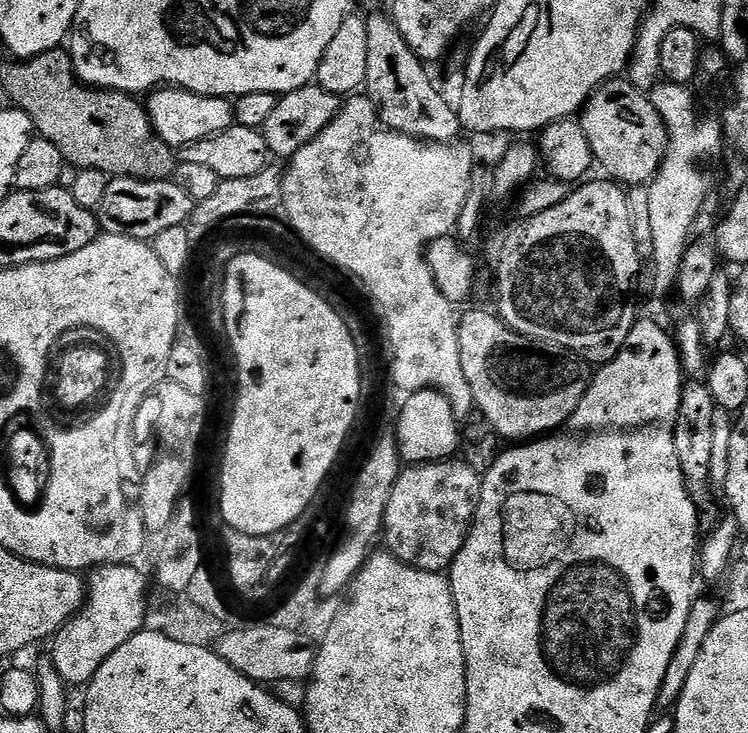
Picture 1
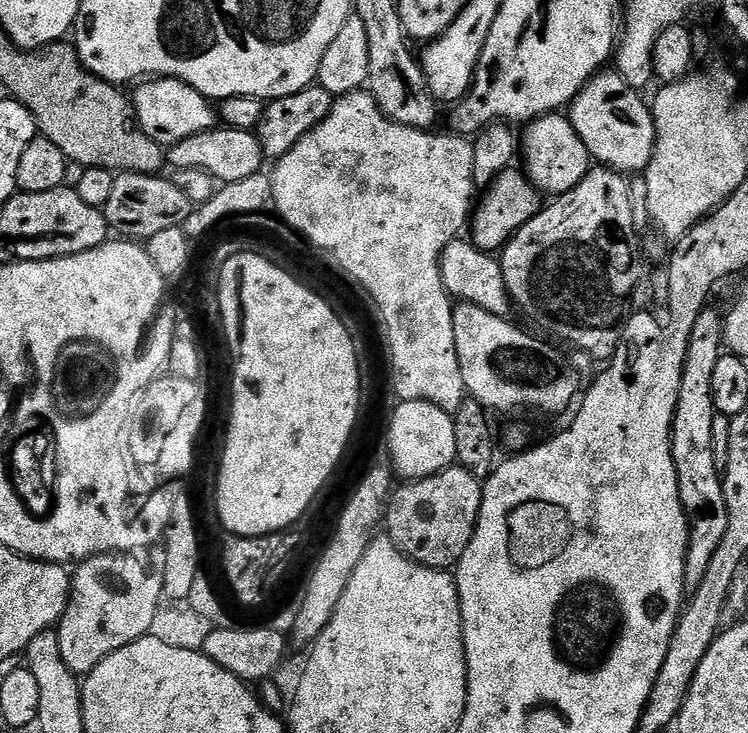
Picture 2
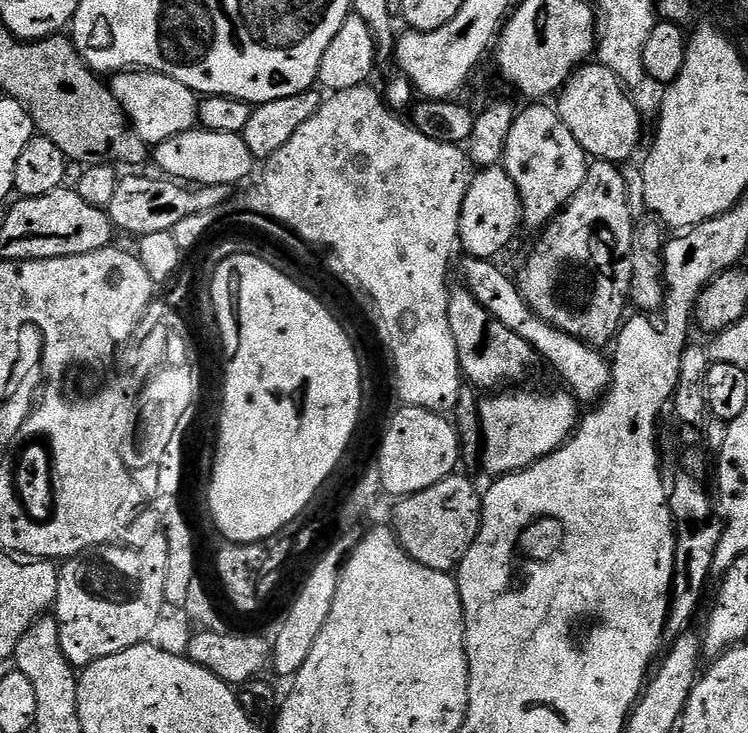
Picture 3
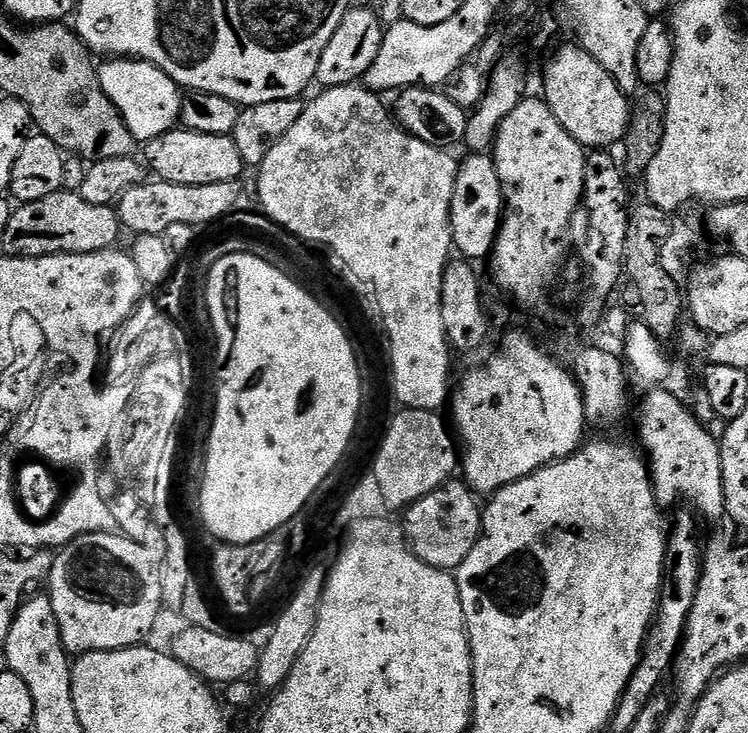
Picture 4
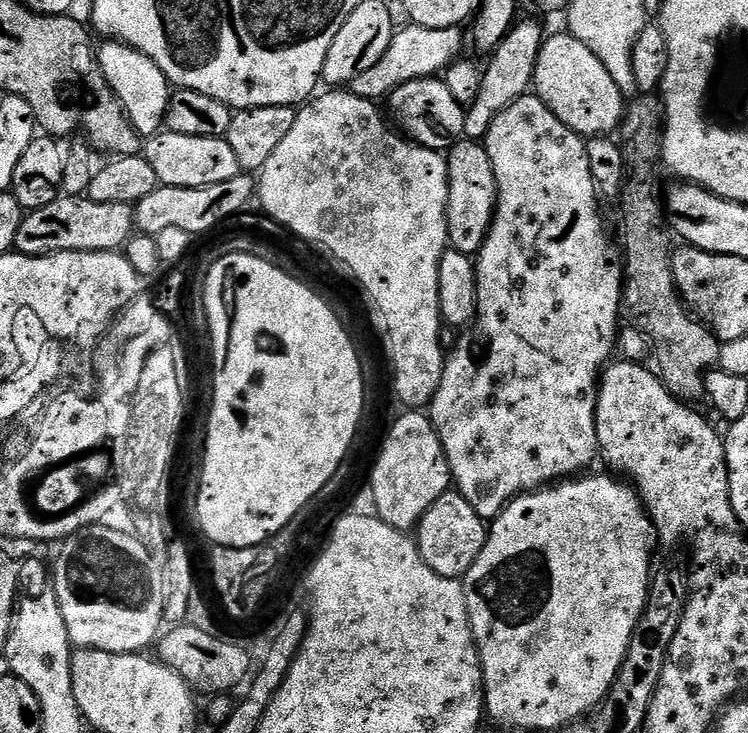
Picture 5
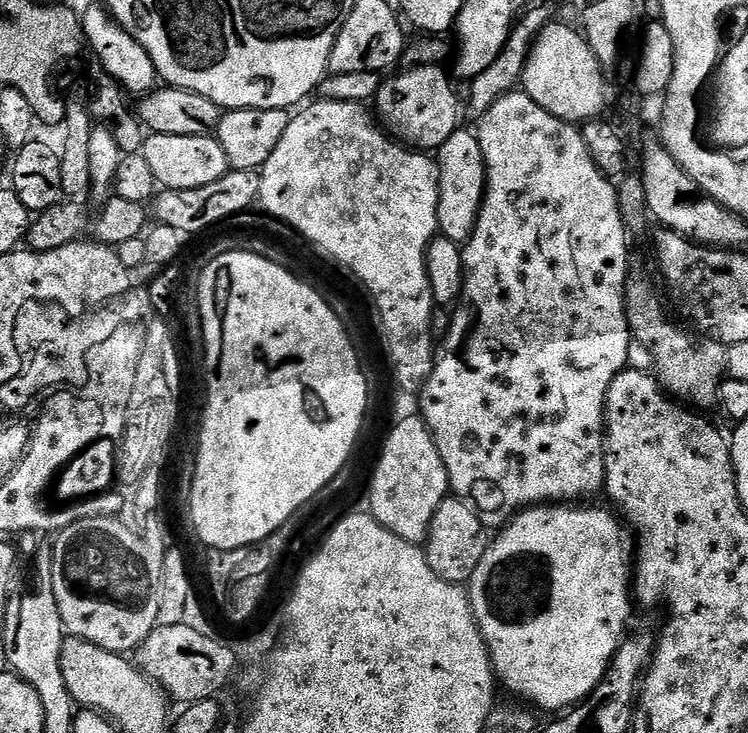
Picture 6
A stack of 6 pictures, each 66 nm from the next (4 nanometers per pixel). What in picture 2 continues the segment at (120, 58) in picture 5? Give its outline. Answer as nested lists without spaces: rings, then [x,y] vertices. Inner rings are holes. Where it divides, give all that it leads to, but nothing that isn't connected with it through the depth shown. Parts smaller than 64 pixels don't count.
[[[162,76],[145,79],[135,88],[136,93],[131,93],[130,99],[136,110],[136,122],[145,134],[162,146],[177,144],[182,142],[182,138],[194,138],[194,134],[209,132],[217,127],[217,109],[186,82],[175,80],[173,76]]]

